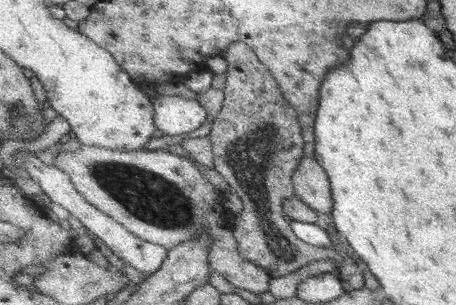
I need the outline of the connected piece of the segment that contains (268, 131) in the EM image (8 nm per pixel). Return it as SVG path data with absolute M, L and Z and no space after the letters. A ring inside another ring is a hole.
M238 40L231 44L223 57L230 62L230 70L226 74L228 86L226 86L226 102L222 108L222 122L218 120L218 126L222 124L222 136L210 136L210 138L214 146L214 158L216 158L215 170L243 202L243 211L236 215L233 228L241 255L263 266L274 278L288 276L322 259L335 262L338 273L343 268L345 259L342 252L335 247L317 247L303 242L294 233L291 222L286 220L284 203L292 197L297 197L293 178L296 168L304 160L304 144L306 144L298 110L285 97L283 88L273 72L245 42Z

